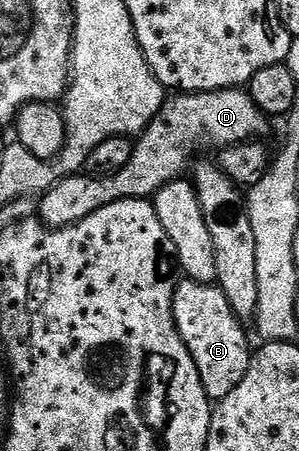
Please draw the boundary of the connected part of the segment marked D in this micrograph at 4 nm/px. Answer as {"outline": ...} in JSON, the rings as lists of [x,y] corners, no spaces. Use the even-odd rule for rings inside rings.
{"outline":[[[241,88],[171,96],[162,106],[161,111],[150,121],[150,126],[134,141],[132,159],[128,159],[128,163],[124,163],[124,167],[120,167],[120,171],[116,171],[116,175],[107,177],[63,176],[53,187],[41,194],[40,200],[37,202],[37,216],[43,225],[48,225],[51,229],[62,229],[65,225],[74,225],[80,219],[100,211],[100,207],[108,207],[117,201],[153,198],[159,189],[163,189],[169,181],[175,180],[181,174],[178,172],[185,167],[186,160],[197,149],[202,149],[205,145],[218,145],[217,147],[241,145],[244,141],[261,138],[266,124],[268,124],[266,114],[260,111],[260,107],[256,107],[249,92],[243,91]]]}

